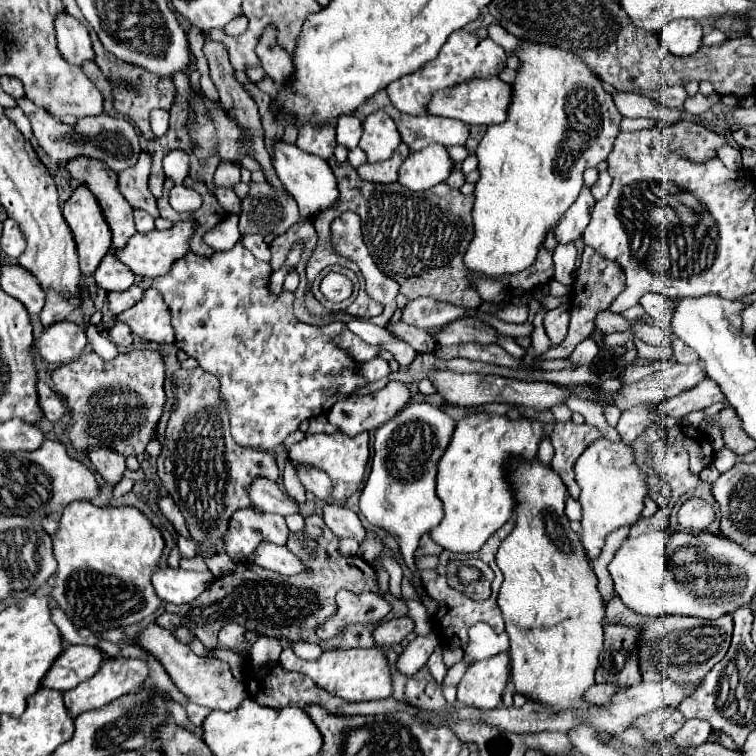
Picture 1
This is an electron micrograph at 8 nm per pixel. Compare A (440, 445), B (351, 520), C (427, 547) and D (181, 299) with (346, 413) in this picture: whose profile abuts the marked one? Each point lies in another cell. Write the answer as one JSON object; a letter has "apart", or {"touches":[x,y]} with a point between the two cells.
{"A":{"touches":[393,416]},"B":"apart","C":"apart","D":{"touches":[337,402]}}

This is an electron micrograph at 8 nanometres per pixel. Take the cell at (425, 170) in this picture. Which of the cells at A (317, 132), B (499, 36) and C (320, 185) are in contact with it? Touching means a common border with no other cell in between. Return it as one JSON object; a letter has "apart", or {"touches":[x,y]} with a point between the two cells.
{"A":"apart","B":"apart","C":"apart"}

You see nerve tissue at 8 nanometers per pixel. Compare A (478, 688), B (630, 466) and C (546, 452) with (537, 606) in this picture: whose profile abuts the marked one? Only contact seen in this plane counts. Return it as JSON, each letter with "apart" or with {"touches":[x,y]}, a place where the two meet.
{"A":{"touches":[509,662]},"B":{"touches":[583,547]},"C":{"touches":[543,463]}}

